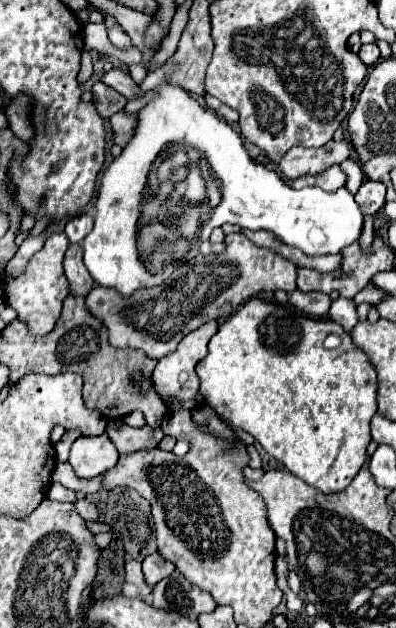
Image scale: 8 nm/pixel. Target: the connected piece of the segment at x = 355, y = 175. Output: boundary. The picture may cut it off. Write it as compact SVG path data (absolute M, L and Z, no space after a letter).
M348 158L348 160L344 160L342 164L342 170L346 172L346 176L348 176L348 182L346 182L346 188L354 194L358 188L360 188L360 184L362 184L362 178L364 178L364 172L362 172L362 168L360 168L360 164L358 162L354 162L352 158Z

